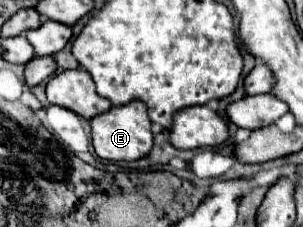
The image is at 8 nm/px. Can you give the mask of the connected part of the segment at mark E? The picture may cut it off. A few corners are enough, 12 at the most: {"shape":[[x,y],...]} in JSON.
{"shape":[[141,100],[89,120],[95,154],[139,160],[153,146]]}

